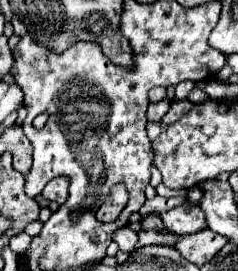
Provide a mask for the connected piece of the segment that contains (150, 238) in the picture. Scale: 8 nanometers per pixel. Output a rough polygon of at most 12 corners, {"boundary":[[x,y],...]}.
{"boundary":[[139,232],[139,246],[169,244],[175,236],[159,232]]}

